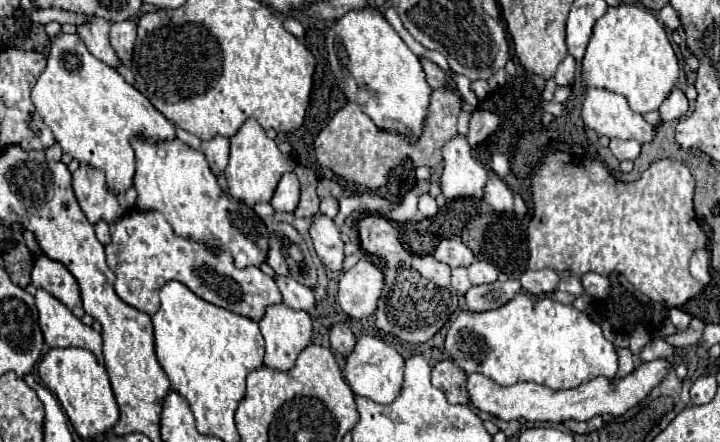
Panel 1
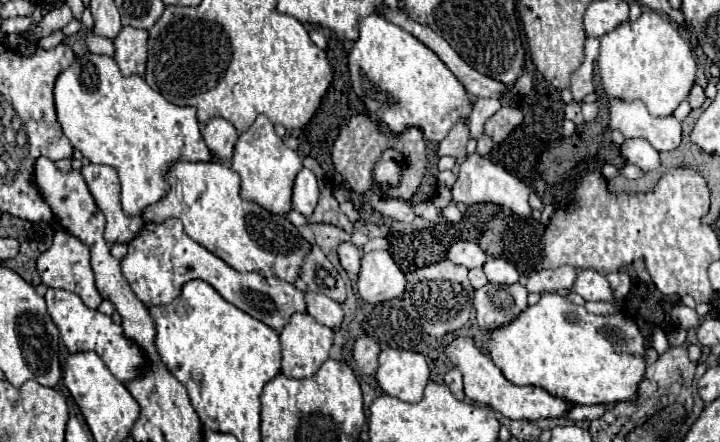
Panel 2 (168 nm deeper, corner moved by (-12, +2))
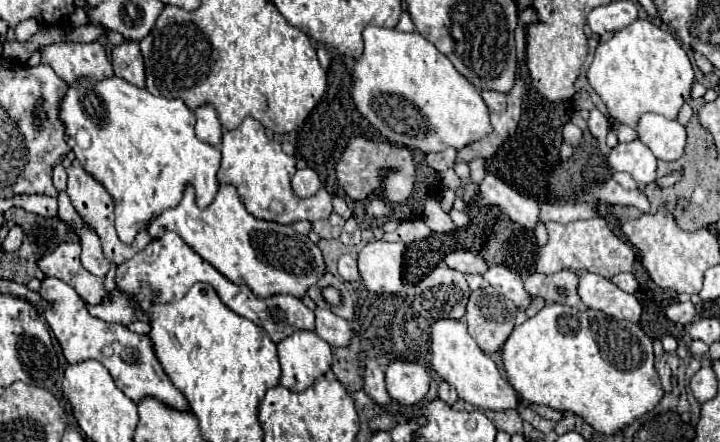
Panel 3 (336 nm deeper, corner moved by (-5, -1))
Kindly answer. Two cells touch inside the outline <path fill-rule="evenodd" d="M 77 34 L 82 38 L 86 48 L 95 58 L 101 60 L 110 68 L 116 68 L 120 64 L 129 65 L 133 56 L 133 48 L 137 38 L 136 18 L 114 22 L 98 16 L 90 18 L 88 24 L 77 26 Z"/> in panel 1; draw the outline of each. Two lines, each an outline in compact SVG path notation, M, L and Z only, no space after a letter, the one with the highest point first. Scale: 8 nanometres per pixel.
M93 16L88 24L77 26L77 34L82 38L90 54L93 54L95 58L98 58L110 68L115 69L123 62L110 44L110 29L111 21Z
M136 18L119 22L111 21L111 29L109 31L110 44L120 57L121 62L127 66L131 63L136 38Z

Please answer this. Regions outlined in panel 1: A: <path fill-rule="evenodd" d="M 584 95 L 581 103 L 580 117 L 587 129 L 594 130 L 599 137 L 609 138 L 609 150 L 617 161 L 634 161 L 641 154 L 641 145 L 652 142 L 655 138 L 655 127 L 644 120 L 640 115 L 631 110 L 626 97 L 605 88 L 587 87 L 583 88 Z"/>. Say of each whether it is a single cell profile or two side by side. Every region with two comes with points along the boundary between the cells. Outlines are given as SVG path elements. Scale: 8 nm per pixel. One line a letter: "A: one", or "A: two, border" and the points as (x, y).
A: two, border (609, 139), (612, 137), (632, 138), (641, 144)

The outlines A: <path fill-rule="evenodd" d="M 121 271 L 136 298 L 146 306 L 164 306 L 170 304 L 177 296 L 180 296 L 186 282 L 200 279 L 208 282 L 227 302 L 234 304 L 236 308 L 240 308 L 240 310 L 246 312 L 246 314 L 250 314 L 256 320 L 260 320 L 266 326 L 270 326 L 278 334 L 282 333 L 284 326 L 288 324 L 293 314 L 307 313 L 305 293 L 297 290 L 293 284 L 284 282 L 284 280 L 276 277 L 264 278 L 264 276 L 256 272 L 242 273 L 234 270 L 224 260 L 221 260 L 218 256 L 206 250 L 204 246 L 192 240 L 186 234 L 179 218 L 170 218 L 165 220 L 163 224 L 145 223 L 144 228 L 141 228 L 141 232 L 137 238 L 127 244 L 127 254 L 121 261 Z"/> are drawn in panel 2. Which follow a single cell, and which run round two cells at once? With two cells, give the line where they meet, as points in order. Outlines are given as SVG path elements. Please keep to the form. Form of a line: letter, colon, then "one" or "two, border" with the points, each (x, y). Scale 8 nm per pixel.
A: one

